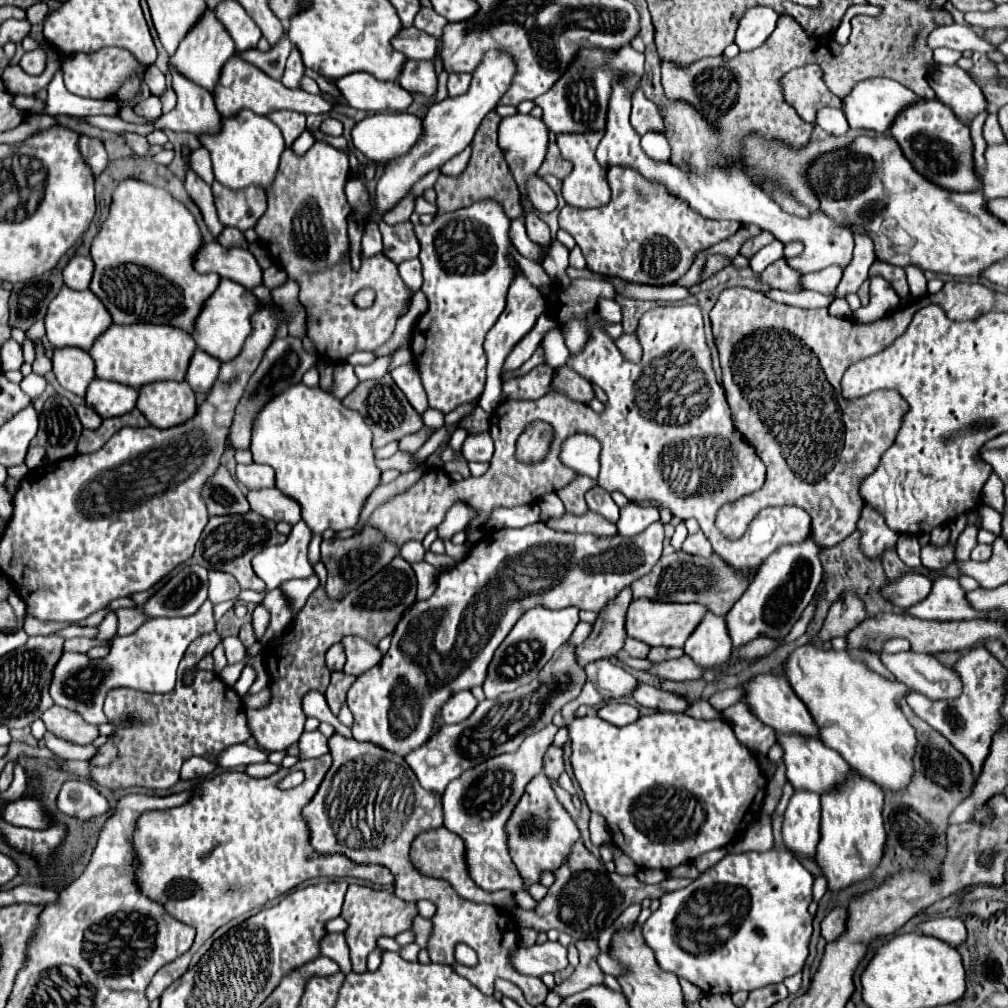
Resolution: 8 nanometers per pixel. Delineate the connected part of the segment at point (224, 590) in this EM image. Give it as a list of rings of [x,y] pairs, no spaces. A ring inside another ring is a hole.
[[[210,572],[210,602],[212,604],[220,604],[226,600],[234,600],[240,594],[240,586],[238,582],[234,582],[234,578],[226,572]]]

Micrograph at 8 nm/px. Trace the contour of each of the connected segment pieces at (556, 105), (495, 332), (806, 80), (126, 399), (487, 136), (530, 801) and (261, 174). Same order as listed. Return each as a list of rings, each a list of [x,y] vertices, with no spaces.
[[[620,46],[618,50],[602,50],[602,48],[584,48],[570,62],[568,70],[560,76],[560,80],[542,96],[534,98],[534,104],[542,108],[542,120],[548,130],[554,134],[572,134],[572,132],[596,132],[606,128],[606,106],[610,98],[610,82],[614,72],[628,71],[644,75],[644,54],[636,52],[630,46]]]
[[[516,266],[516,274],[514,274],[514,280],[510,284],[510,290],[508,290],[508,304],[506,304],[506,310],[500,314],[496,326],[488,332],[486,336],[486,342],[484,342],[484,350],[486,350],[486,356],[488,356],[488,380],[486,380],[486,390],[480,398],[480,408],[488,414],[492,414],[496,410],[496,406],[502,401],[502,382],[500,381],[500,368],[504,364],[504,358],[510,354],[510,350],[534,328],[538,316],[546,310],[546,302],[542,302],[542,296],[538,292],[536,286],[532,286],[528,282],[528,278],[524,276],[524,272]]]
[[[804,66],[804,68],[794,68],[788,74],[782,76],[782,94],[784,100],[798,112],[798,116],[804,122],[814,122],[814,112],[818,112],[822,106],[834,106],[834,108],[842,108],[842,100],[834,94],[830,94],[830,90],[826,90],[826,84],[822,82],[822,70],[818,70],[818,66]]]
[[[94,378],[86,390],[86,404],[92,410],[96,410],[102,418],[126,414],[136,406],[136,398],[138,398],[136,388],[100,378]]]
[[[492,110],[490,114],[486,114],[480,128],[476,130],[476,136],[472,140],[472,158],[470,158],[468,168],[462,174],[462,192],[464,192],[464,188],[470,188],[470,204],[480,202],[480,200],[498,202],[504,208],[506,216],[510,220],[516,220],[522,216],[522,206],[520,206],[520,198],[518,198],[518,186],[514,186],[514,178],[510,174],[510,168],[506,166],[506,160],[502,158],[502,150],[498,150],[496,132],[498,132],[500,120],[502,118],[496,114],[496,110]]]
[[[536,776],[534,780],[530,780],[524,796],[520,798],[516,808],[512,810],[512,816],[506,822],[506,834],[510,858],[518,866],[524,886],[540,882],[540,876],[544,872],[558,870],[566,862],[568,854],[572,852],[572,846],[580,838],[574,820],[558,802],[546,776]]]
[[[240,110],[234,116],[222,118],[222,128],[218,134],[202,134],[198,140],[212,156],[216,180],[232,190],[246,186],[268,188],[270,182],[274,182],[280,156],[286,148],[278,126],[274,126],[266,116],[254,114],[252,110]]]

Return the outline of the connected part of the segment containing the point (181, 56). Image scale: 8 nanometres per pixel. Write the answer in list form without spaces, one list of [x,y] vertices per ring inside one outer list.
[[[206,8],[202,18],[188,30],[184,40],[180,42],[178,50],[170,58],[170,64],[178,66],[178,70],[182,70],[182,74],[186,74],[186,78],[190,78],[192,82],[198,82],[198,86],[206,86],[206,90],[212,92],[218,78],[220,78],[222,66],[226,64],[226,60],[234,52],[236,52],[236,48],[234,48],[234,42],[232,42],[230,34],[222,26],[222,22],[214,16],[214,10]]]

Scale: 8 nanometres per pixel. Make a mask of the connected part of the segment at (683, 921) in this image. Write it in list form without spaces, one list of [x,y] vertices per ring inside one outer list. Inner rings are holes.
[[[780,842],[778,848],[770,852],[728,854],[690,886],[664,894],[660,898],[660,908],[652,912],[642,926],[642,936],[654,950],[662,970],[690,980],[704,994],[734,994],[736,990],[780,984],[784,978],[800,972],[808,956],[808,940],[812,934],[812,916],[808,914],[808,904],[812,902],[812,882],[814,876],[806,872],[806,868],[802,868]],[[720,930],[734,932],[720,944]]]

